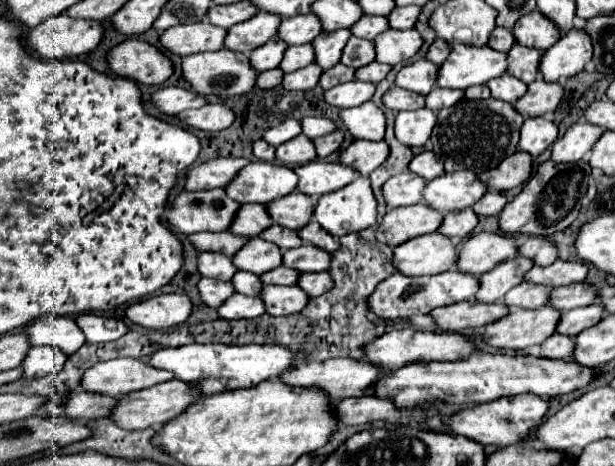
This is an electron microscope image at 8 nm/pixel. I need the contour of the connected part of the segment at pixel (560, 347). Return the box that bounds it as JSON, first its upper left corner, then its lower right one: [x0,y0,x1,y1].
[537,333,575,359]

